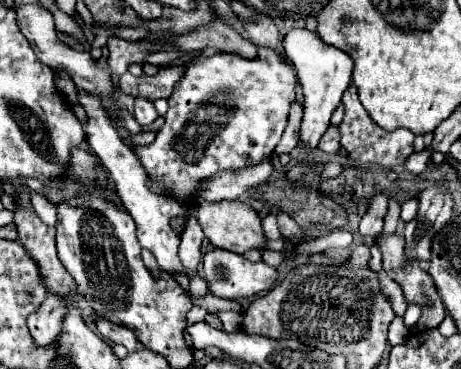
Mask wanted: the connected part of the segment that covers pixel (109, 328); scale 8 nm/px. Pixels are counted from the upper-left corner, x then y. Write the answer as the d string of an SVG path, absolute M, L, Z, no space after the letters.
M97 318L95 326L101 332L101 336L105 336L107 340L111 340L115 344L123 344L129 352L135 352L139 348L139 342L129 328L121 326L121 324L113 324L109 320L101 320L101 318Z

